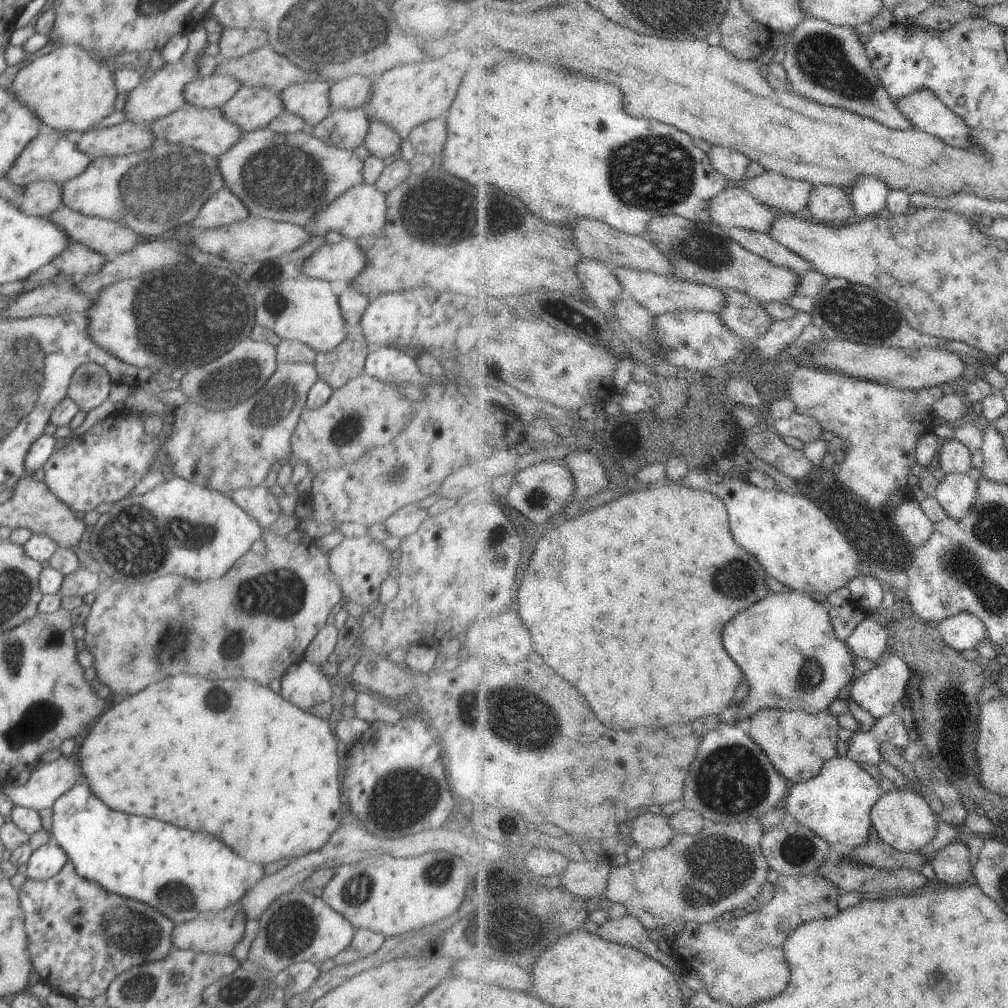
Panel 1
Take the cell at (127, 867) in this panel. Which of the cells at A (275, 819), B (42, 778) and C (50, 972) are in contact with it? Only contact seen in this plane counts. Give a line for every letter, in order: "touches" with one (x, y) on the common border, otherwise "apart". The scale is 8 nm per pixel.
A: touches (171, 824)
B: touches (65, 791)
C: touches (121, 895)

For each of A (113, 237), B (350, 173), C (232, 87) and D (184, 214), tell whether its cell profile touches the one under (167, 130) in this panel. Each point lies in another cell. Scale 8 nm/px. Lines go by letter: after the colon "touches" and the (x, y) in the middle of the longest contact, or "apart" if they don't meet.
A: apart
B: touches (230, 146)
C: touches (200, 107)
D: touches (187, 146)

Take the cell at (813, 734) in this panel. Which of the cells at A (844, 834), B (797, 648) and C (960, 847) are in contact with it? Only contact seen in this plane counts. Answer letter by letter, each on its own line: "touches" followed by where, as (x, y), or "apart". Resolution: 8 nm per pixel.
A: touches (818, 774)
B: touches (789, 711)
C: apart

